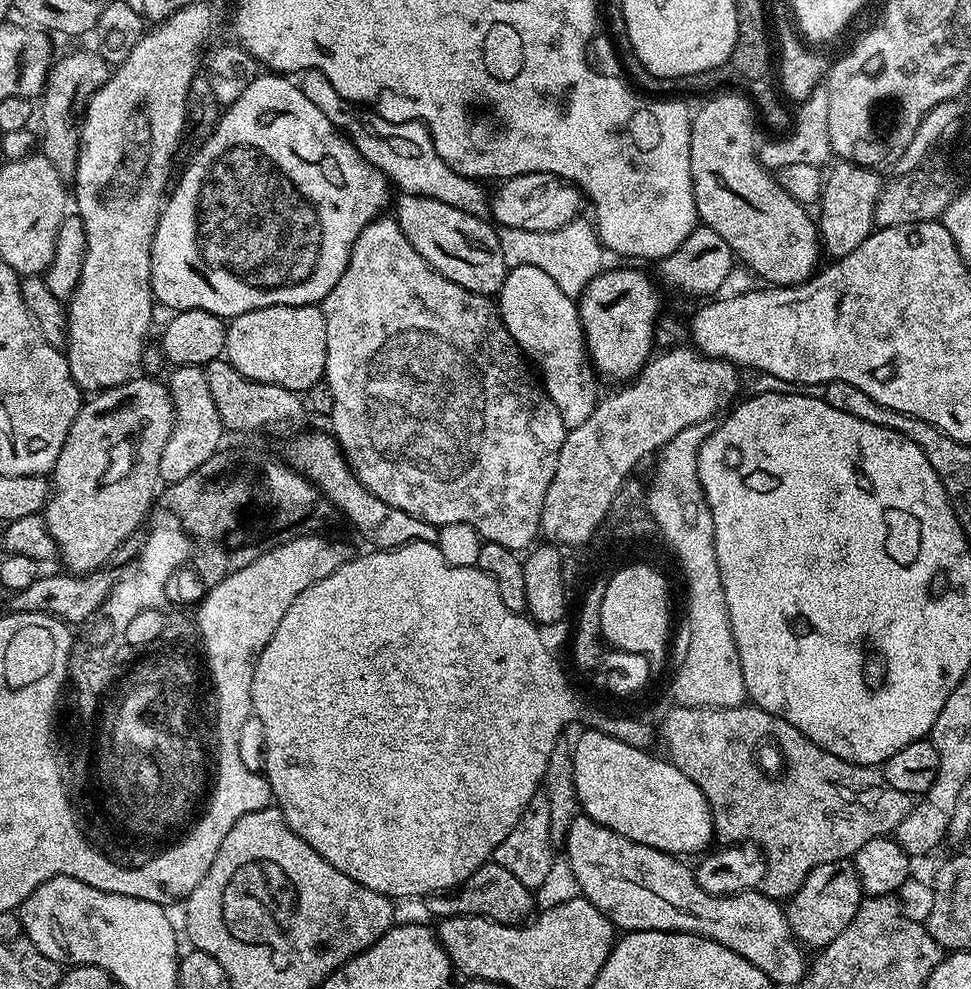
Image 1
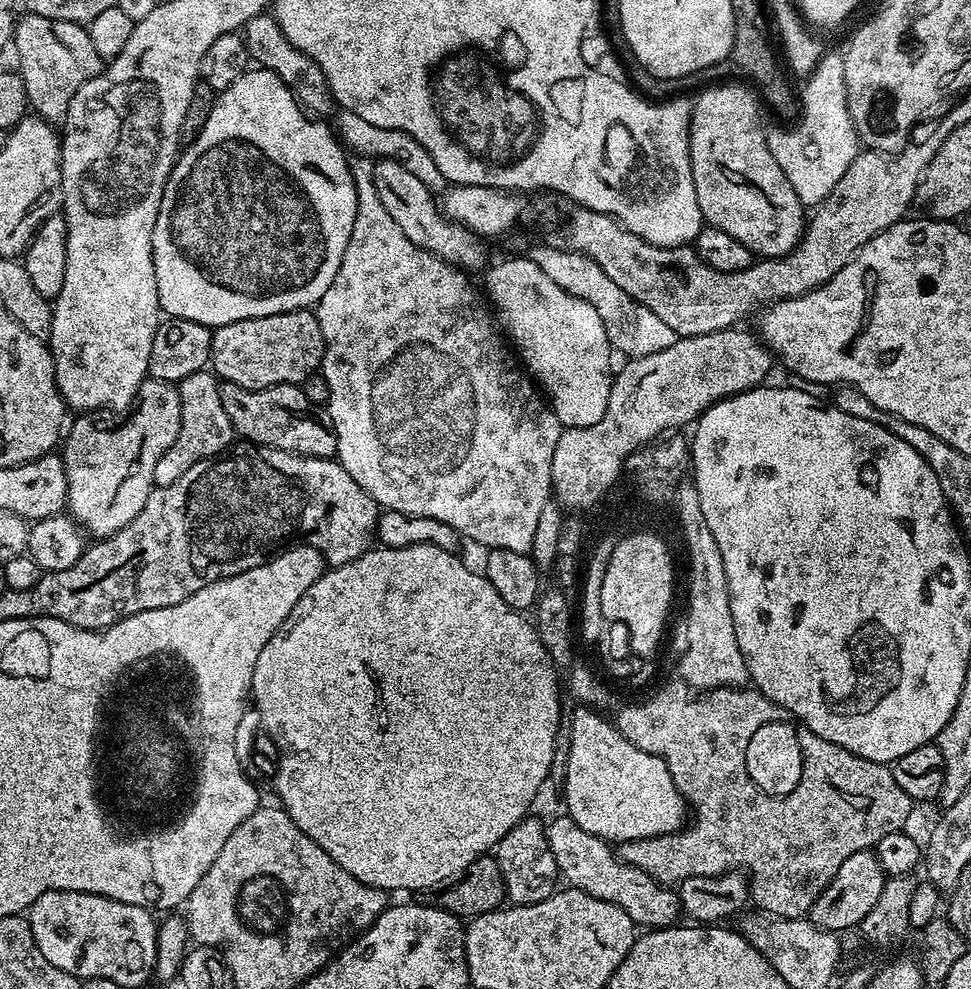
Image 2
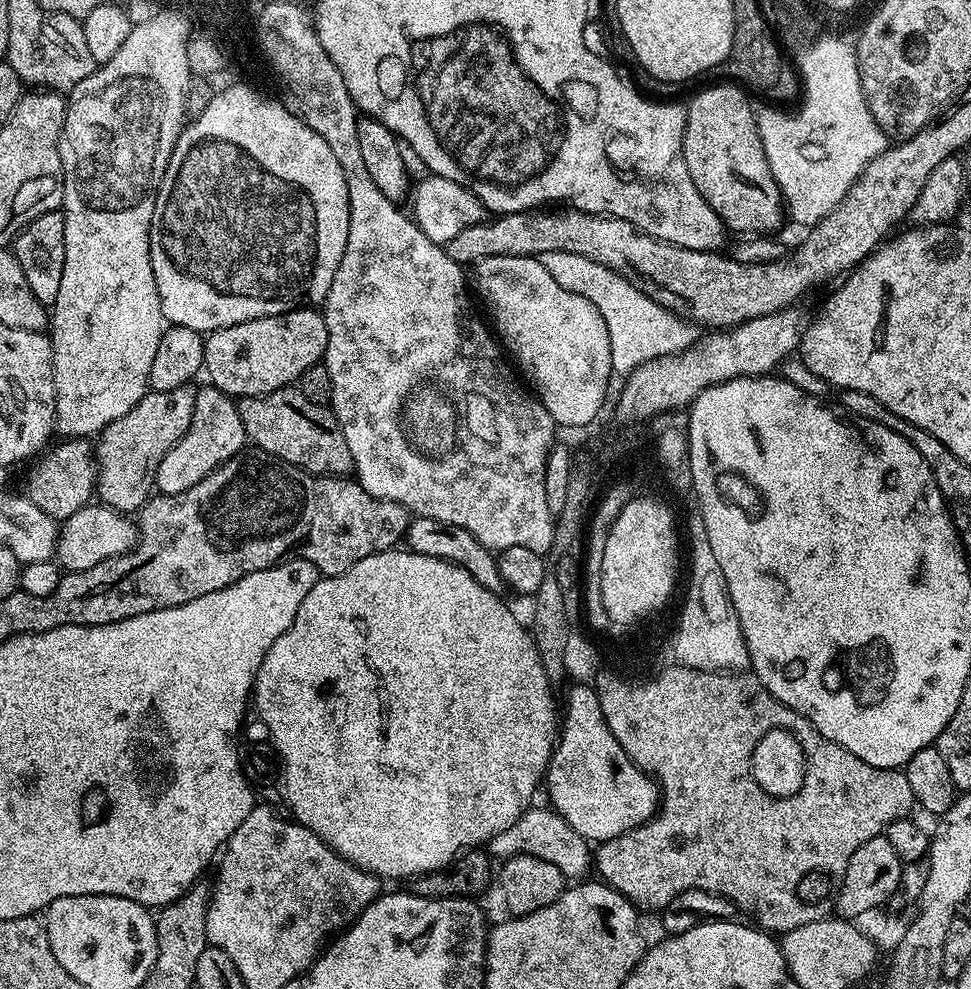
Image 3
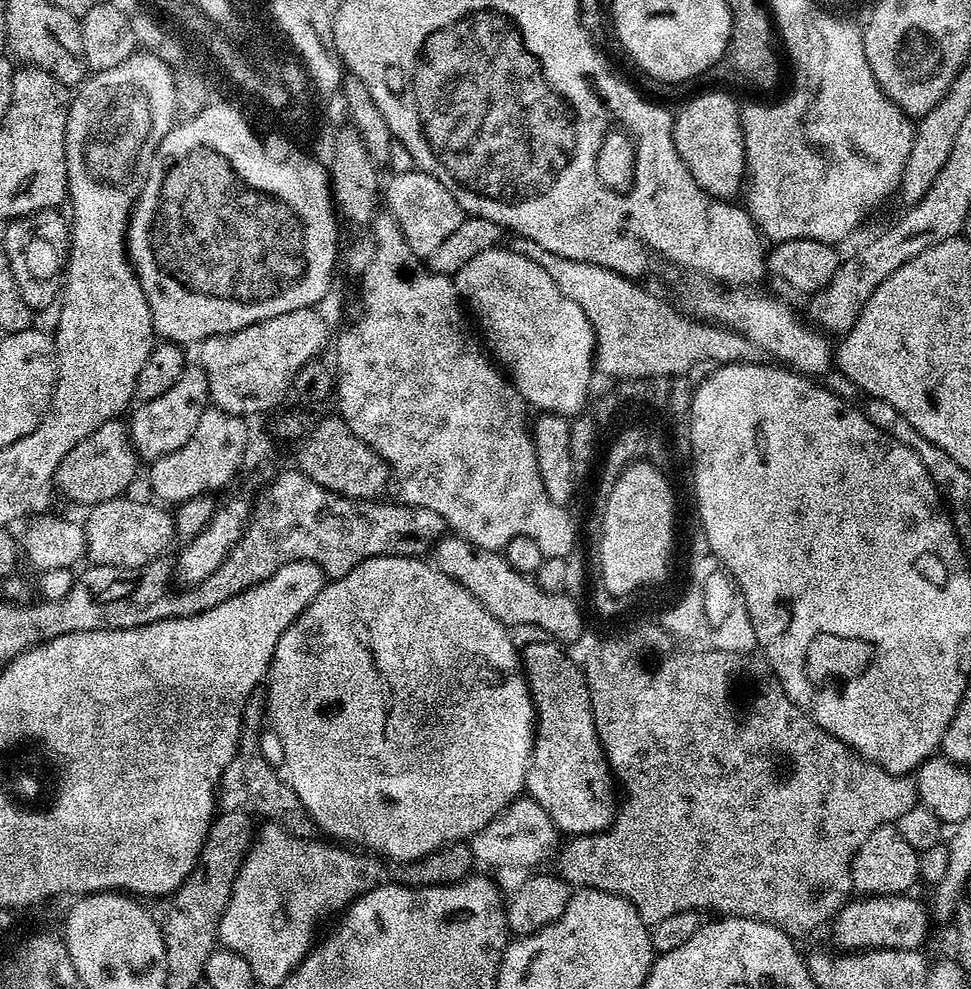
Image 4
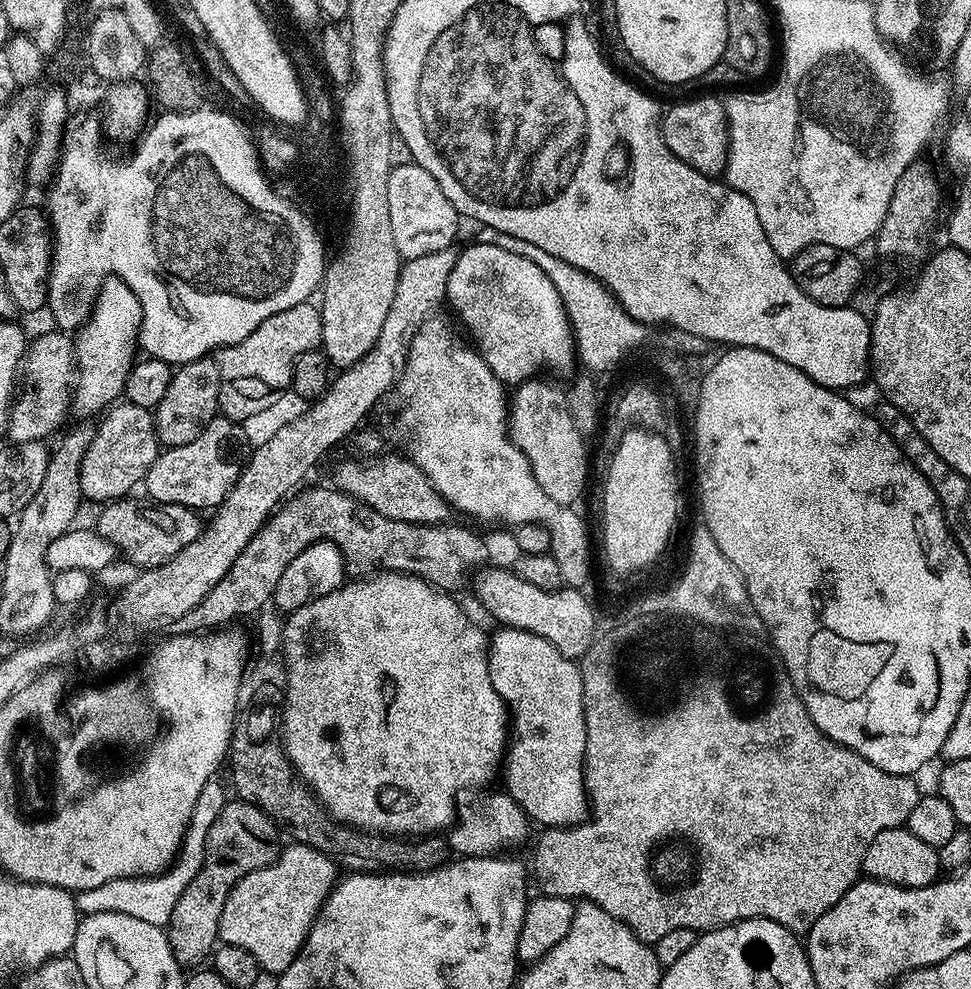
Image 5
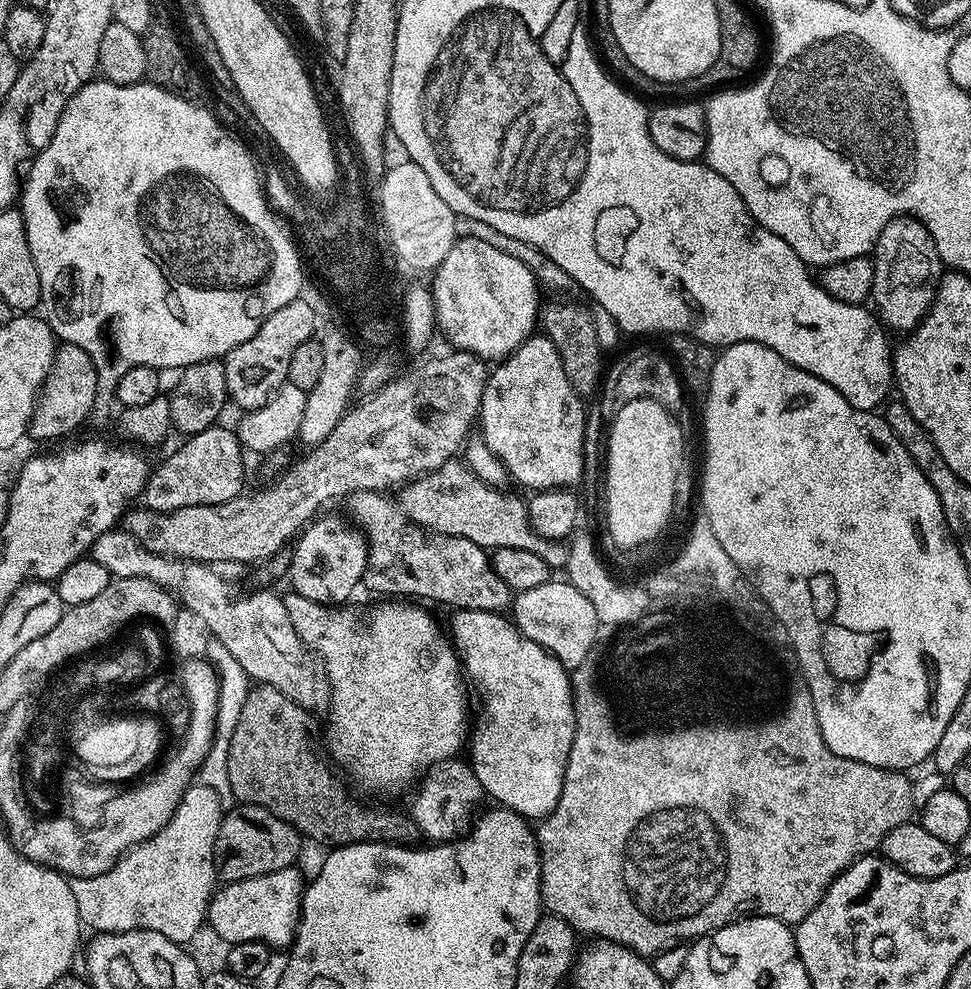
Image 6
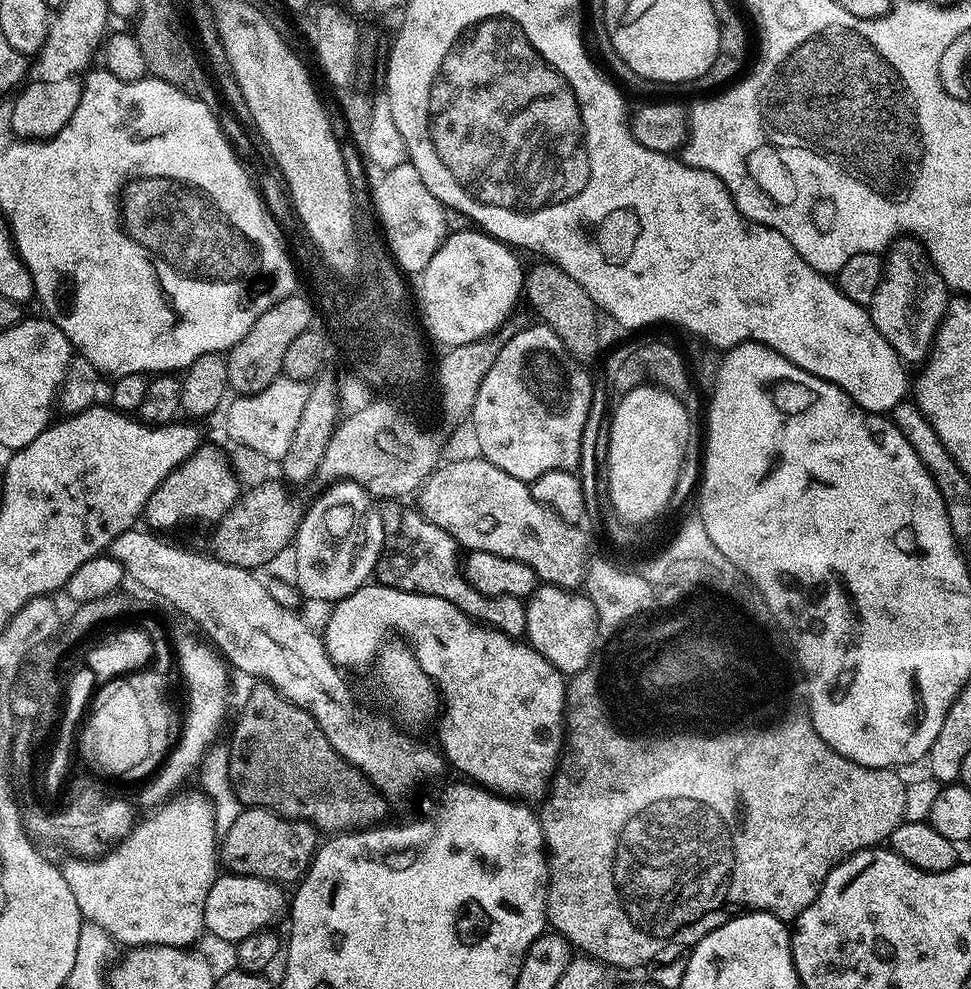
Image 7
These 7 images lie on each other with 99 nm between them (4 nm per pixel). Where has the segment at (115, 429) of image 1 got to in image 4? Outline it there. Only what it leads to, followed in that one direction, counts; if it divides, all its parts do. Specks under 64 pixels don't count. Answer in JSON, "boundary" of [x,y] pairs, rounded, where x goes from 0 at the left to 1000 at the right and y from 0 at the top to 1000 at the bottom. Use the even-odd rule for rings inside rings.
{"boundary":[[[194,370],[191,371],[187,382],[183,382],[183,386],[179,386],[171,398],[141,407],[135,414],[136,425],[131,426],[132,440],[136,443],[136,452],[139,453],[141,462],[145,466],[156,467],[192,451],[200,434],[204,432],[204,423],[208,423],[208,419],[216,412],[215,394],[212,374],[205,370]]]}

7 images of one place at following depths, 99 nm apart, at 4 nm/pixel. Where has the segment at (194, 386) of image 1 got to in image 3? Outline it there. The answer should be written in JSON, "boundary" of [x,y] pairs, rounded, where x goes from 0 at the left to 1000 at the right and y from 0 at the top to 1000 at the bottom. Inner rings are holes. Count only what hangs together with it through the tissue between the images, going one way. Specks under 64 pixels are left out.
{"boundary":[[[217,390],[202,392],[200,415],[196,419],[196,431],[187,443],[163,467],[159,478],[159,493],[164,501],[187,499],[187,495],[196,495],[200,487],[212,483],[225,471],[229,471],[237,463],[248,460],[252,456],[253,442],[249,435],[249,423],[245,423],[243,404],[234,400],[229,394]]]}

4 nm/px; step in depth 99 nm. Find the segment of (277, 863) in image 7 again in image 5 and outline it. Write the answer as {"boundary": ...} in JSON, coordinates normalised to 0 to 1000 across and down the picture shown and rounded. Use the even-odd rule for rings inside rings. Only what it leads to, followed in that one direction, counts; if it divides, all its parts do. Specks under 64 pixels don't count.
{"boundary":[[[246,807],[234,810],[232,817],[215,837],[210,875],[184,908],[171,938],[181,972],[185,976],[206,977],[219,966],[227,944],[229,916],[233,916],[237,900],[253,884],[278,876],[288,867],[288,845],[290,846],[289,838],[284,836],[274,822],[266,819],[266,815]]]}

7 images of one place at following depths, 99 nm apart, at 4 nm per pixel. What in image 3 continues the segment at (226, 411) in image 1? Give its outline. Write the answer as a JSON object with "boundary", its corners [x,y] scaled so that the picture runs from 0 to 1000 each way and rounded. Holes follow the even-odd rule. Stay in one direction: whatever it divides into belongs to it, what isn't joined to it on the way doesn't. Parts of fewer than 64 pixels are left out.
{"boundary":[[[304,390],[287,392],[273,400],[249,400],[243,404],[245,423],[249,423],[249,435],[256,446],[265,449],[269,458],[292,465],[318,477],[320,481],[353,481],[364,476],[360,463],[360,451],[356,451],[356,443],[352,443],[350,429],[342,418],[341,412],[324,408],[316,404]]]}

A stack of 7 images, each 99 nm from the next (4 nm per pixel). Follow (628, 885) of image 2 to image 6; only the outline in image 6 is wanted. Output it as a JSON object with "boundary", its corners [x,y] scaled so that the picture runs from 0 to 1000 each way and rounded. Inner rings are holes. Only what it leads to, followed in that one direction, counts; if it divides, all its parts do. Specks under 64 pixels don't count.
{"boundary":[[[474,766],[451,770],[436,782],[432,793],[433,802],[424,809],[422,824],[434,842],[445,851],[469,849],[479,844],[492,824],[493,813],[501,809],[498,796],[492,791],[485,772]]]}

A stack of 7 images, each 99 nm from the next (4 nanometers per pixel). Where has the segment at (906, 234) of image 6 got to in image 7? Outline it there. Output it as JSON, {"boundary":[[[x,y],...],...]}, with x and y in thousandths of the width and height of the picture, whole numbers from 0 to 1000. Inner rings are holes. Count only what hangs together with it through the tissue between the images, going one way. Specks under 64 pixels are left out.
{"boundary":[[[927,245],[913,256],[910,281],[904,293],[900,293],[898,304],[892,308],[892,319],[932,369],[943,367],[947,370],[960,359],[964,336],[976,319],[977,302],[978,293],[951,250],[943,245]],[[946,332],[957,332],[957,336],[953,340],[943,340]]]}

